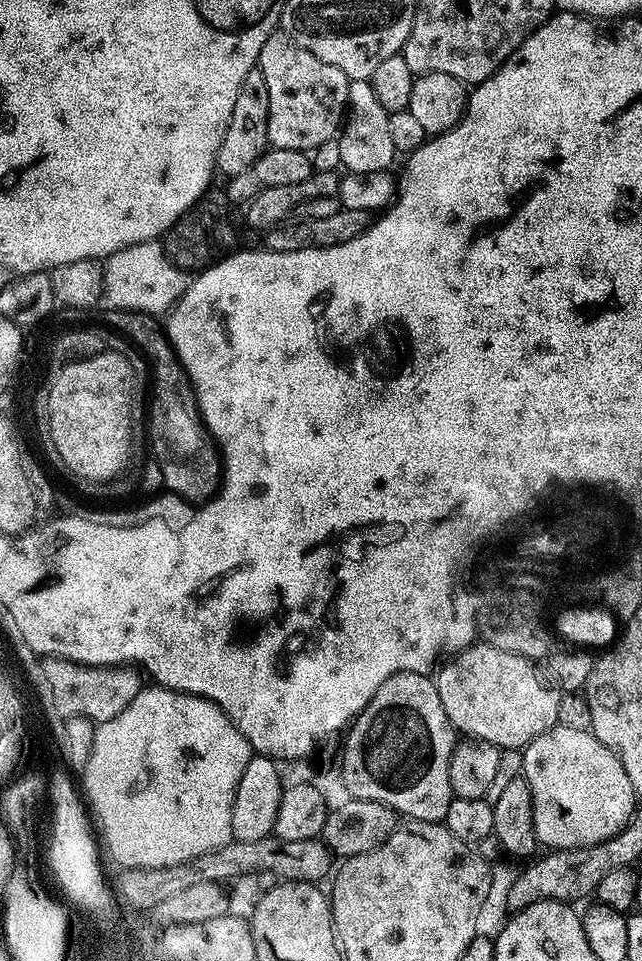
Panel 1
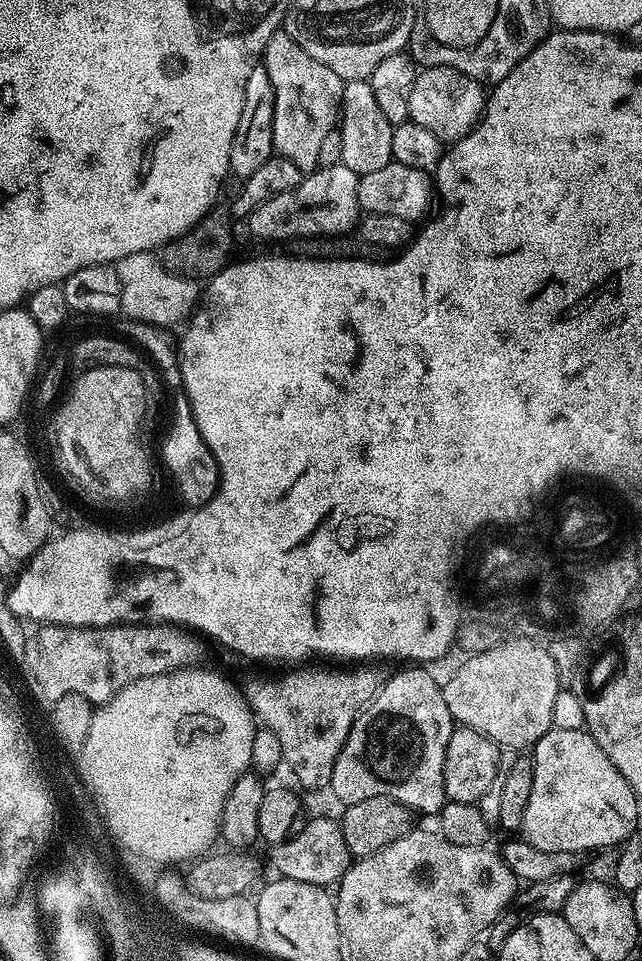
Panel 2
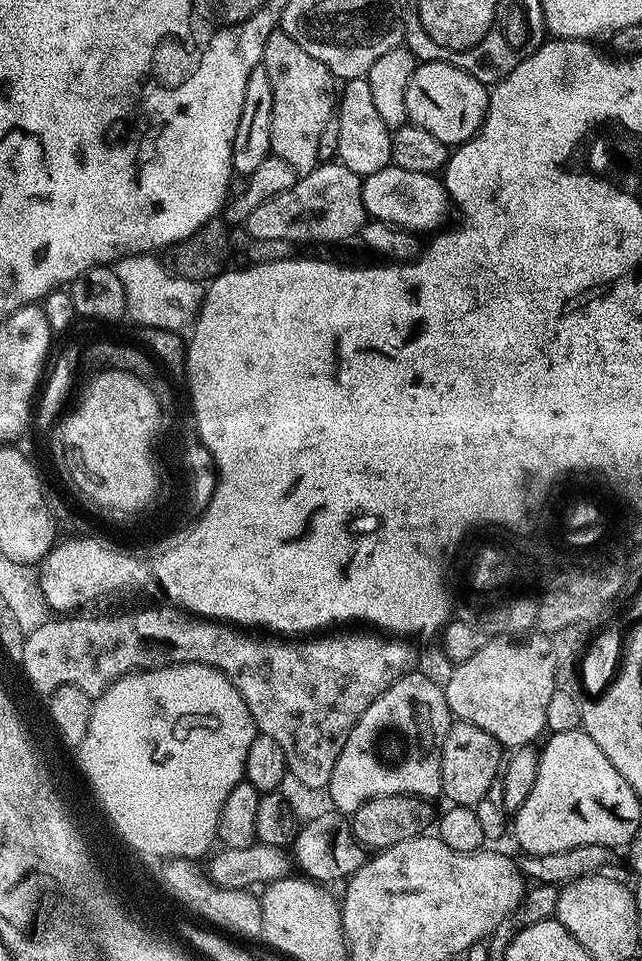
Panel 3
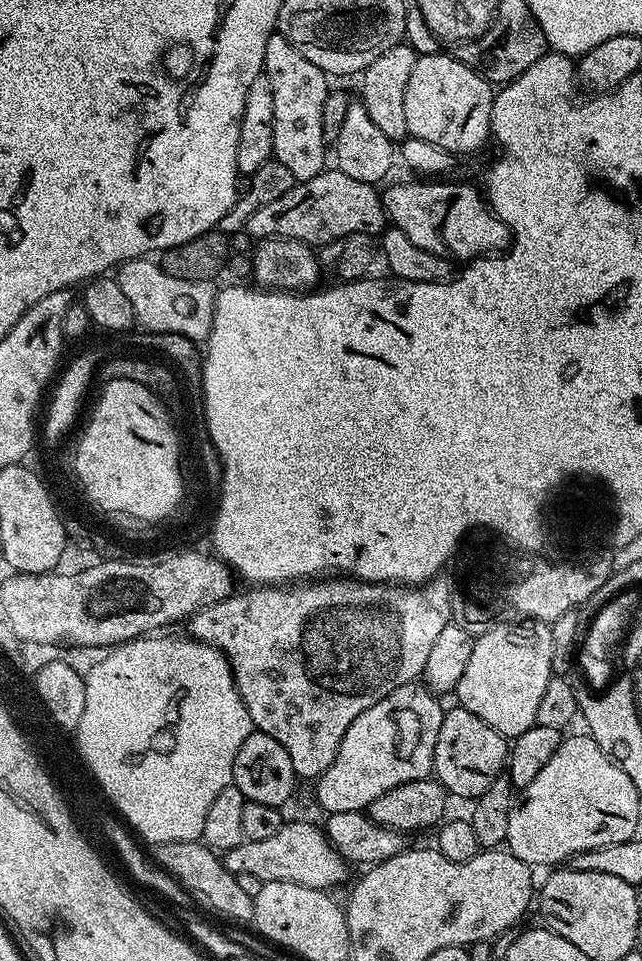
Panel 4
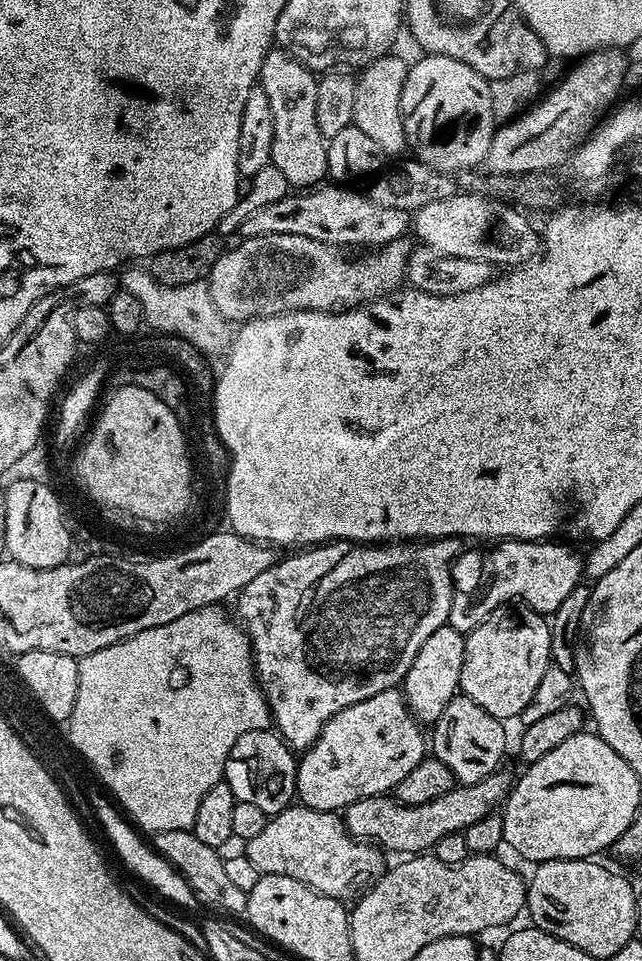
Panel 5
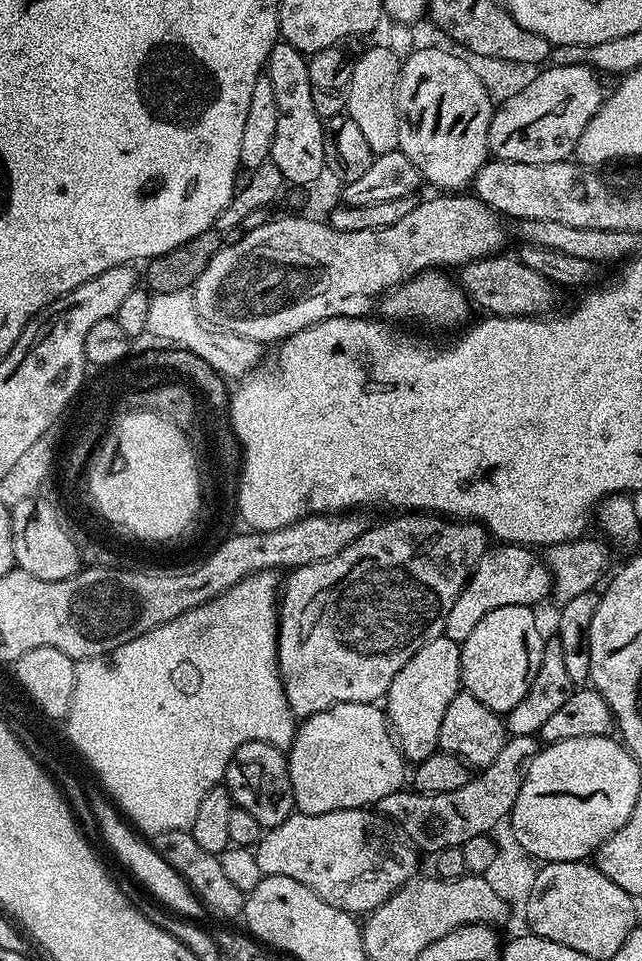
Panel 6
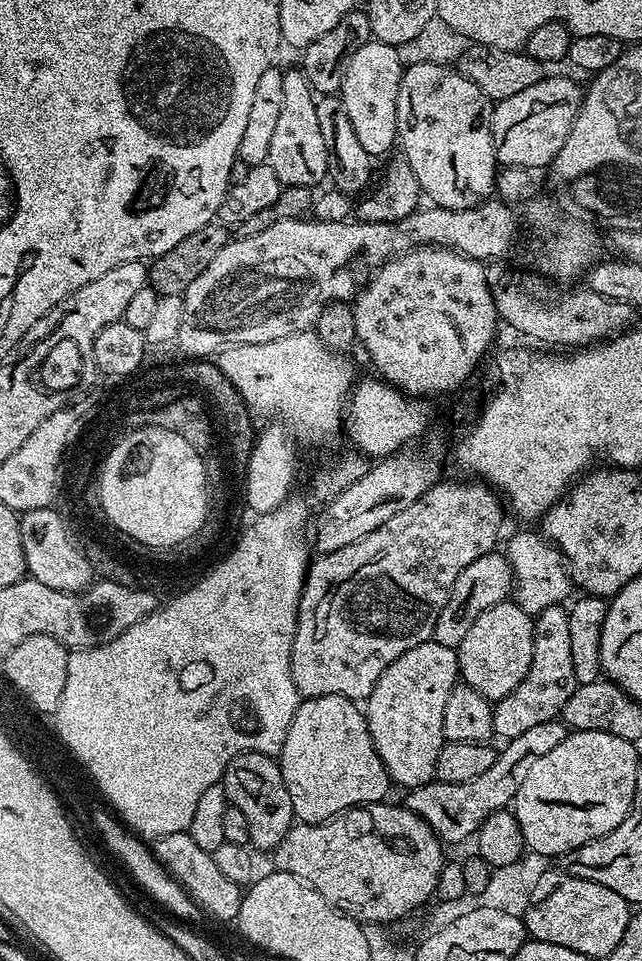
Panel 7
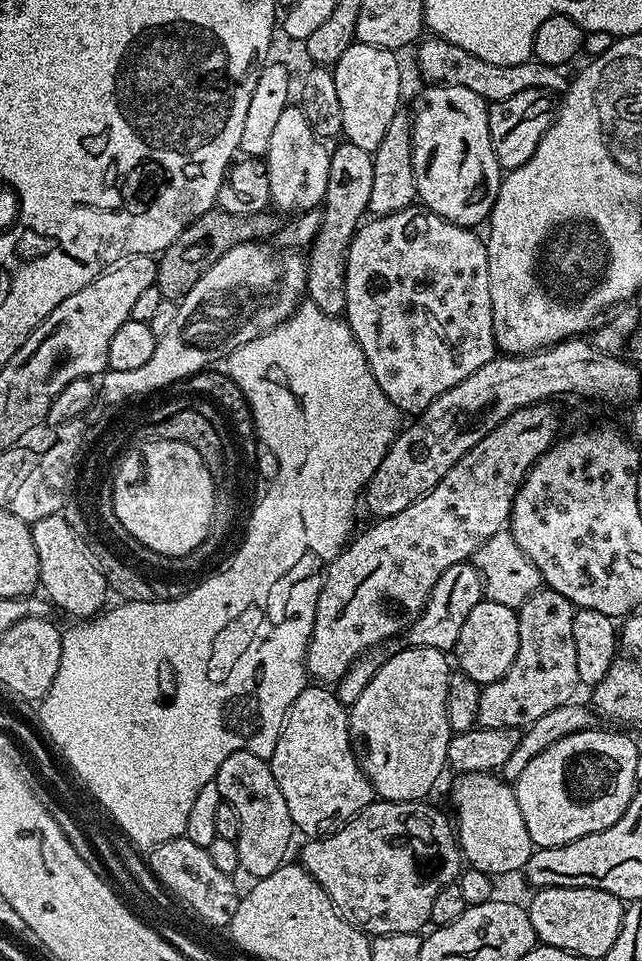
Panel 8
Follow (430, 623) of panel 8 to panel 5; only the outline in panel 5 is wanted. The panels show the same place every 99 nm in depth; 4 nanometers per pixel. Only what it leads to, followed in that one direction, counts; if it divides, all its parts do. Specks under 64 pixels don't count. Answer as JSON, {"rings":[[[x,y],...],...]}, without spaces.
{"rings":[[[505,540],[497,543],[493,547],[496,549],[489,554],[488,561],[484,564],[484,574],[476,588],[477,594],[484,597],[479,600],[474,612],[468,612],[472,608],[468,602],[462,606],[466,612],[451,612],[448,615],[447,627],[465,634],[473,632],[493,612],[498,612],[513,602],[519,602],[541,614],[556,612],[571,592],[581,587],[580,575],[585,575],[586,564],[574,549],[567,548],[564,544],[552,543],[556,542]]]}

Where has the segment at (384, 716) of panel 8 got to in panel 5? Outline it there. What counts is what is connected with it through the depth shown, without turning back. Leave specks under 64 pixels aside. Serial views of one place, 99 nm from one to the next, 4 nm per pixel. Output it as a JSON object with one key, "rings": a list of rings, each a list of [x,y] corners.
{"rings":[[[450,627],[439,628],[422,642],[422,650],[418,650],[418,658],[404,675],[402,691],[404,700],[408,703],[408,710],[420,721],[421,725],[431,726],[446,710],[446,706],[460,692],[460,675],[464,661],[465,633]]]}

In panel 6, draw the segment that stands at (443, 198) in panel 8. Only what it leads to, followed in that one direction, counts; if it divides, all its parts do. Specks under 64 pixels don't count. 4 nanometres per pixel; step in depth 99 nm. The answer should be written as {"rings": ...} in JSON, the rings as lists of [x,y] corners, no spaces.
{"rings":[[[428,49],[405,55],[396,83],[398,150],[436,190],[467,189],[490,159],[488,131],[494,100],[469,61],[455,54],[452,50]]]}

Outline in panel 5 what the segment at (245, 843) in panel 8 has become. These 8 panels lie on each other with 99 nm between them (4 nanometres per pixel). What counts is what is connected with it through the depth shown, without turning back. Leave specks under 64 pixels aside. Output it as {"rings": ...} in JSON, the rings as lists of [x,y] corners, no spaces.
{"rings":[[[263,728],[250,730],[234,742],[224,767],[223,783],[230,786],[237,800],[251,802],[270,818],[286,810],[297,799],[296,795],[296,765],[297,757],[275,731]]]}

